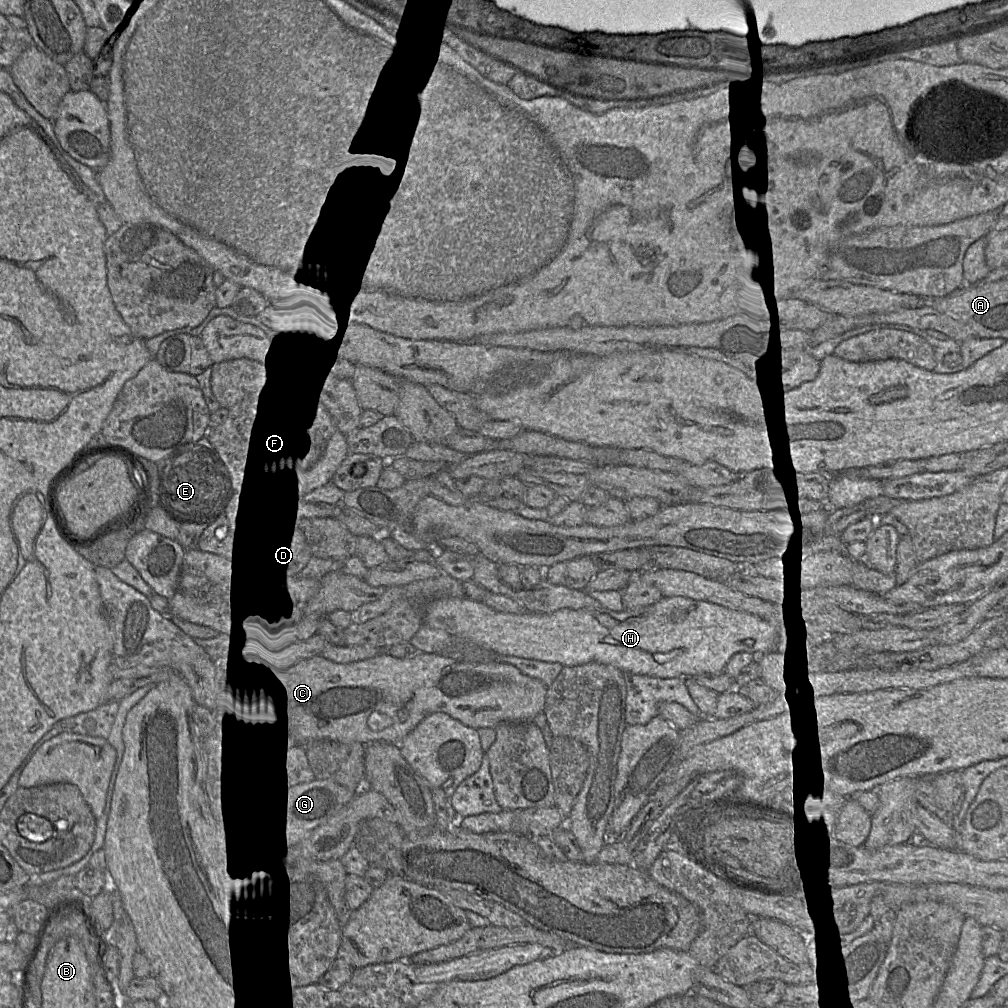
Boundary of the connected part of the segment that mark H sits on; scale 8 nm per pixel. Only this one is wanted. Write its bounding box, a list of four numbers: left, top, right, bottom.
[424,596,778,679]

